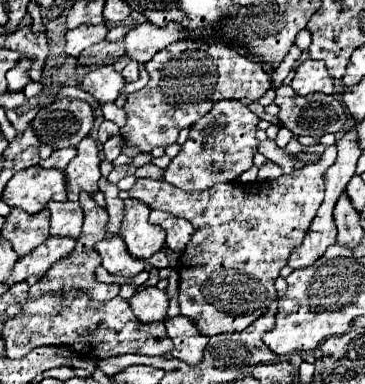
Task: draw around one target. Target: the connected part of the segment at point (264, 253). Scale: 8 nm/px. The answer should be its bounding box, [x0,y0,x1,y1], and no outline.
[128,147,336,335]

